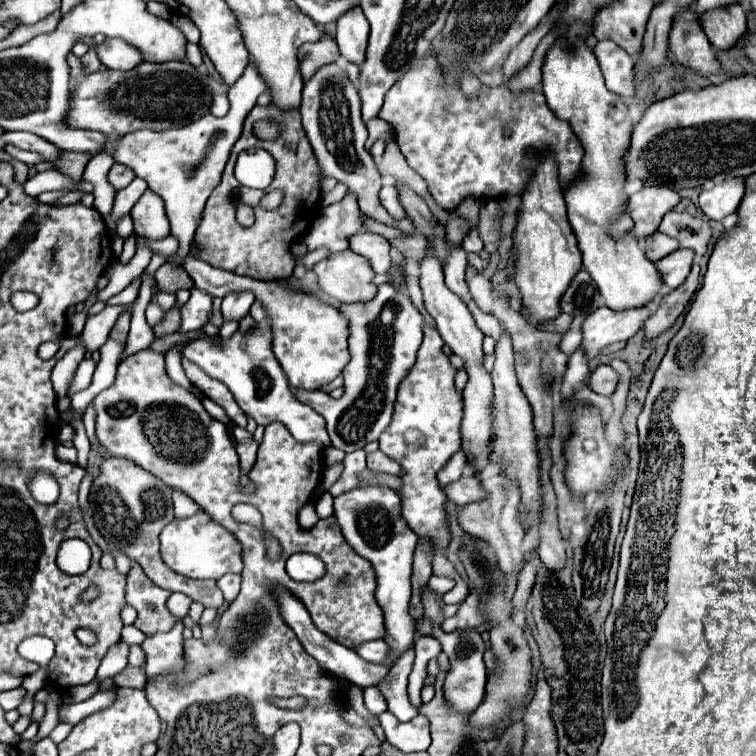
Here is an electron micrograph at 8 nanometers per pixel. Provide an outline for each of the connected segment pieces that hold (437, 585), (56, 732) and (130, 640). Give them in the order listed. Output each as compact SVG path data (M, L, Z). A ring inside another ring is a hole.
M431 577L429 579L429 591L433 591L435 595L445 595L447 591L451 591L455 585L453 585L453 581L449 581L447 577Z
M59 723L59 725L49 733L49 739L53 739L53 743L61 743L61 741L69 735L71 729L73 729L73 725L69 725L69 723Z
M125 625L123 627L123 641L127 645L141 645L143 639L145 639L145 635L137 627L133 627L133 625Z

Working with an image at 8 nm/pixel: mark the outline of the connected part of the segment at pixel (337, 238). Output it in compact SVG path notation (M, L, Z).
M347 193L343 201L325 207L319 213L311 229L305 233L303 241L309 251L325 247L329 249L329 253L339 253L349 249L349 237L359 233L361 229L363 225L357 199Z

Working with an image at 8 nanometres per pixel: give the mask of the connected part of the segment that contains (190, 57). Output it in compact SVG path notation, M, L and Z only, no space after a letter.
M189 43L189 45L186 45L185 60L195 68L199 68L202 65L202 51L201 49L199 49L199 45L193 43Z

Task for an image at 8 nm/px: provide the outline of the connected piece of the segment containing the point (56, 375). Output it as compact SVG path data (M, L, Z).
M75 345L60 359L51 374L51 381L57 397L65 397L69 391L69 385L73 381L74 373L85 355L83 345Z

